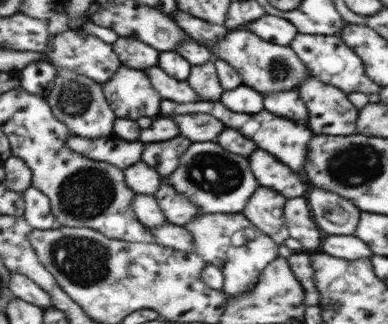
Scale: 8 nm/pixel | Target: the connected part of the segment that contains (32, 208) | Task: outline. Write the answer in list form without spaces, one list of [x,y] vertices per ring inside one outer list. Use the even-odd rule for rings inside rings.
[[[30,186],[22,193],[25,201],[25,213],[23,217],[34,229],[57,229],[61,224],[53,215],[51,203],[40,190]]]

